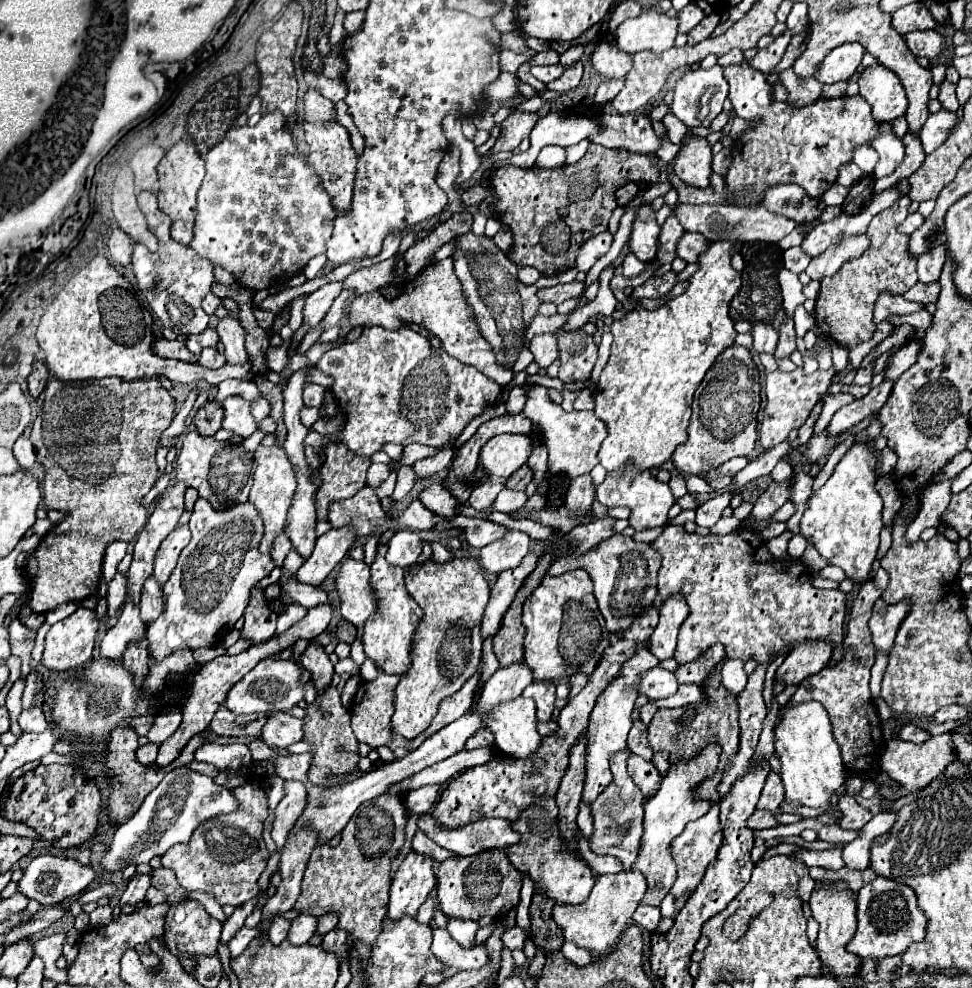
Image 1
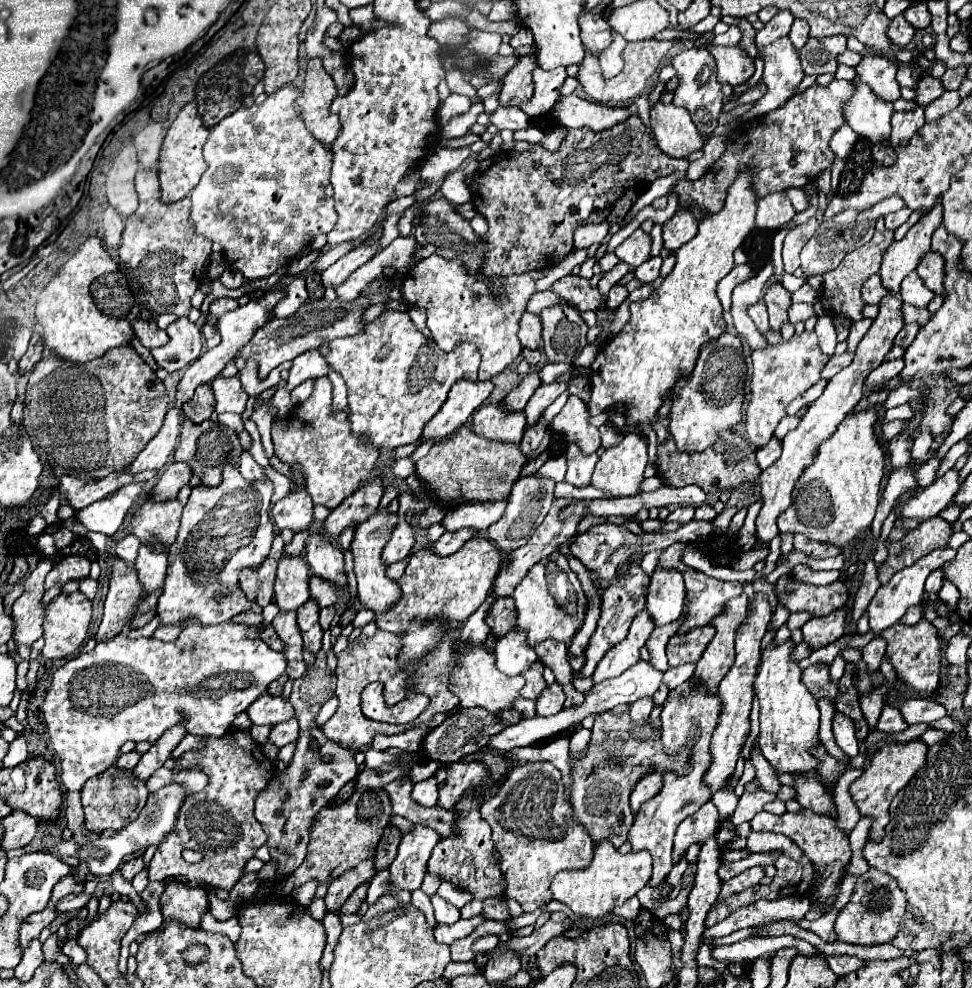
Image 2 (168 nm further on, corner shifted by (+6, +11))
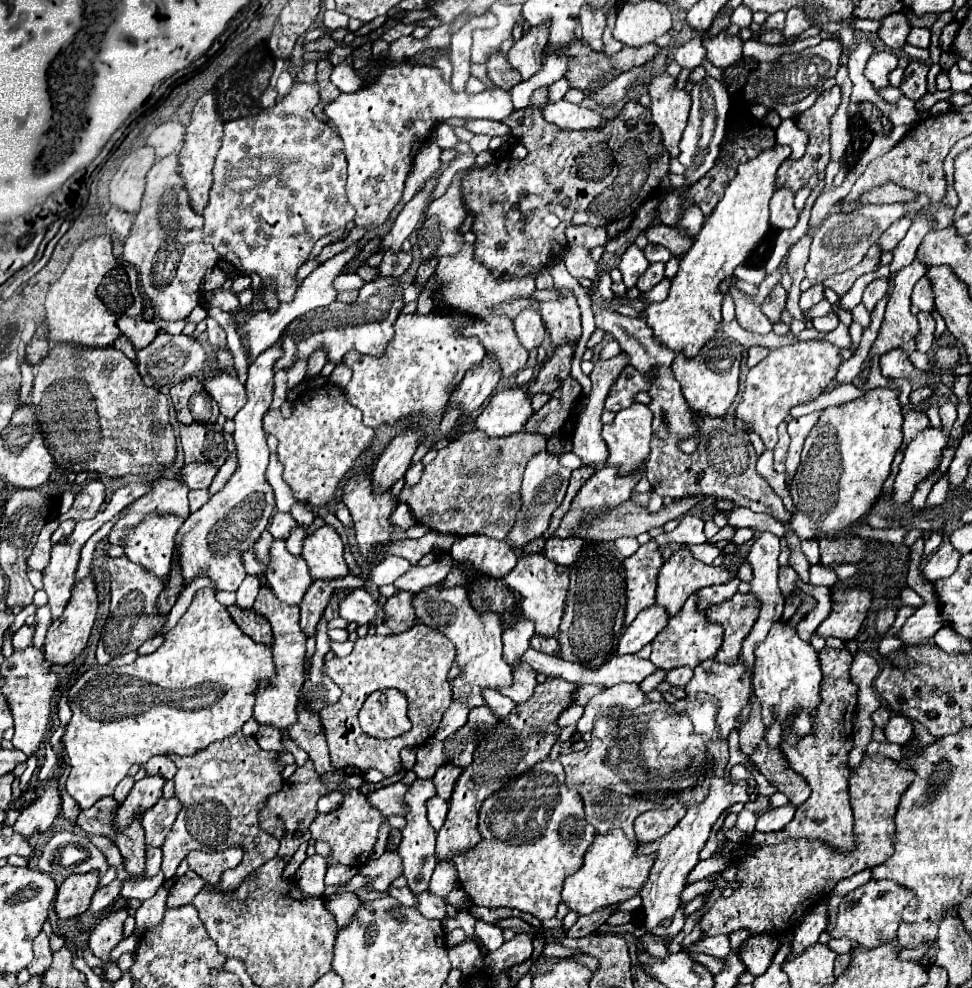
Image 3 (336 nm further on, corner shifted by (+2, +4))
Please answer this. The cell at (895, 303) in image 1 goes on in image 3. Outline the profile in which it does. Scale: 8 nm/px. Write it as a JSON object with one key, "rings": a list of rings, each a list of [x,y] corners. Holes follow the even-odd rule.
{"rings":[[[878,278],[878,280],[874,280],[874,282],[870,282],[870,284],[866,286],[862,302],[864,302],[864,306],[868,308],[868,312],[874,310],[876,302],[878,302],[886,292],[888,292],[888,280],[886,280],[886,278]]]}

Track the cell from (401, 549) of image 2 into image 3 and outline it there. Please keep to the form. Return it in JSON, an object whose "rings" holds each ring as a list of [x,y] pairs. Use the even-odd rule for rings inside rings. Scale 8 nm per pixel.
{"rings":[[[392,556],[392,558],[386,558],[384,562],[376,564],[370,574],[368,574],[368,580],[374,584],[374,586],[384,586],[384,584],[392,584],[396,578],[400,578],[402,574],[406,574],[410,568],[408,560],[404,558],[398,558],[398,556]]]}

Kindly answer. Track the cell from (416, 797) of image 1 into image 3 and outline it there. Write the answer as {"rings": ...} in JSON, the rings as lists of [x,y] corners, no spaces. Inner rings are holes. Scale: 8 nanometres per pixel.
{"rings":[[[434,796],[434,800],[428,800],[428,822],[434,830],[440,830],[448,812],[448,802],[440,796]]]}

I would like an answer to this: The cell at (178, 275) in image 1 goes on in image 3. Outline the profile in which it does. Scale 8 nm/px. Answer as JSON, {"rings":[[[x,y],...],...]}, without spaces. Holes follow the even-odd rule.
{"rings":[[[176,152],[156,160],[146,176],[142,208],[124,242],[124,262],[138,270],[140,286],[162,320],[186,320],[198,306],[200,282],[206,270],[216,266],[218,252],[210,244],[202,242],[202,216],[198,216],[190,206],[190,196],[184,188],[182,176],[178,174]]]}

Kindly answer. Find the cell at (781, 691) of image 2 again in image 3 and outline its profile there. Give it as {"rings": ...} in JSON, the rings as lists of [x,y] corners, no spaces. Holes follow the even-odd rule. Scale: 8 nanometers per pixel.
{"rings":[[[776,622],[766,640],[760,642],[754,650],[756,654],[756,664],[754,664],[754,676],[752,676],[752,684],[754,684],[754,696],[762,702],[762,718],[764,724],[772,724],[772,712],[778,714],[778,722],[788,728],[788,718],[790,714],[796,712],[796,708],[800,708],[800,714],[790,722],[790,730],[794,730],[796,734],[804,736],[812,730],[812,716],[810,712],[816,708],[818,704],[818,696],[820,696],[820,680],[822,680],[822,672],[820,672],[820,660],[816,650],[812,648],[810,642],[802,640],[796,634],[796,628],[790,626],[788,622]]]}

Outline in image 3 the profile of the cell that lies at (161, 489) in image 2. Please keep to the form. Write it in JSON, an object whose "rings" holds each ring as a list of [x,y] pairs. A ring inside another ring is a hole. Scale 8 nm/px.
{"rings":[[[186,464],[182,470],[180,470],[180,480],[184,484],[188,484],[190,490],[194,488],[208,488],[214,480],[214,476],[218,474],[218,468],[212,466],[212,464]]]}

